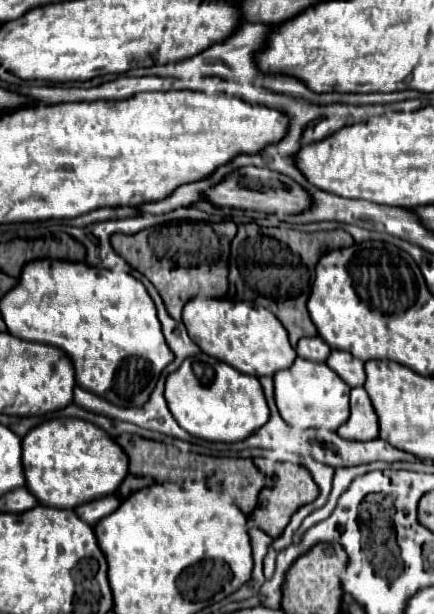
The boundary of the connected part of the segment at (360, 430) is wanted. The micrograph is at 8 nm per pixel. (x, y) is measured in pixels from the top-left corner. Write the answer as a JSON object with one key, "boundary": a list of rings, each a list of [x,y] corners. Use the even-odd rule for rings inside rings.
{"boundary":[[[363,386],[351,389],[349,419],[337,429],[337,433],[343,439],[353,439],[353,441],[369,441],[373,437],[379,437],[375,407],[371,405],[369,395]]]}

